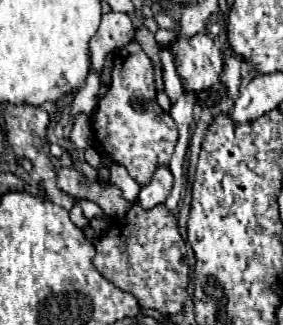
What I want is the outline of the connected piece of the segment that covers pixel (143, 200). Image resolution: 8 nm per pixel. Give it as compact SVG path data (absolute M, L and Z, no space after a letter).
M169 167L155 169L151 183L141 187L141 193L137 195L135 203L143 209L153 209L153 207L165 203L165 199L171 193L171 187L173 187L173 175L171 175Z

